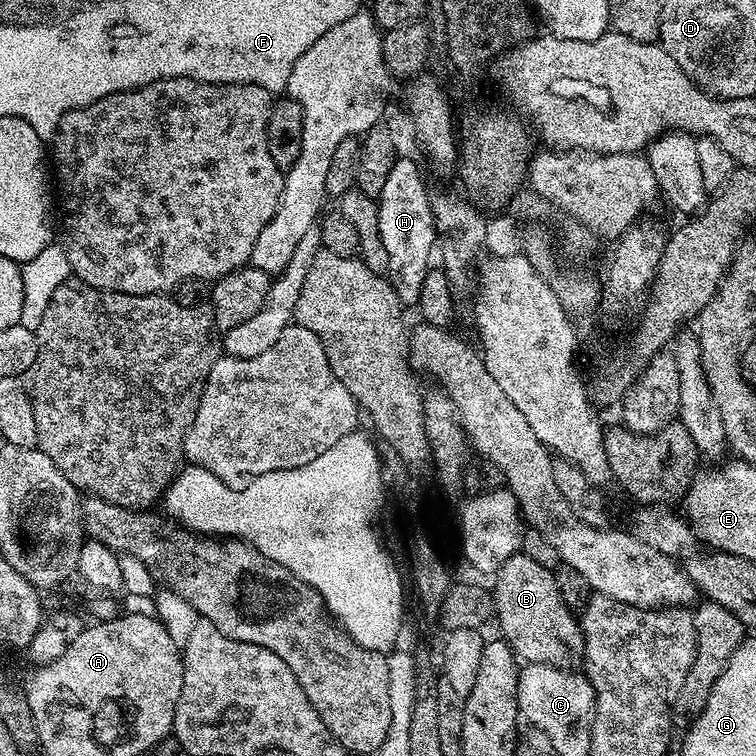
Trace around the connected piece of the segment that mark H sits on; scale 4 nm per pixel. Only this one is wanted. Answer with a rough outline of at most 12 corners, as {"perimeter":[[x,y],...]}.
{"perimeter":[[398,158],[378,228],[401,305],[419,305],[438,235],[430,188]]}

